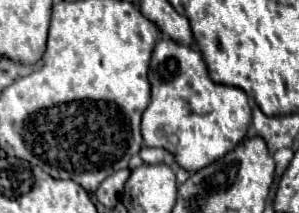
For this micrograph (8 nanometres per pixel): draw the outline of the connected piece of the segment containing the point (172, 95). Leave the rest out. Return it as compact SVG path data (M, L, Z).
M160 37L150 59L148 79L152 99L142 113L144 145L164 147L188 173L214 163L246 137L252 121L246 93L238 87L214 83L196 49L180 47L172 39Z

